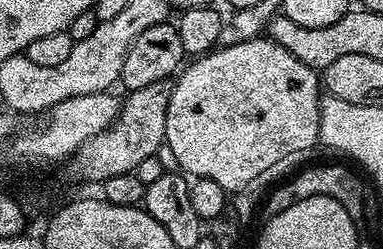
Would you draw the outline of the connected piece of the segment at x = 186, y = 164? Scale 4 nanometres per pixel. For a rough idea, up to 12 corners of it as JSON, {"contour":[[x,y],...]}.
{"contour":[[268,36],[190,60],[167,153],[242,189],[318,144],[318,74]]}

